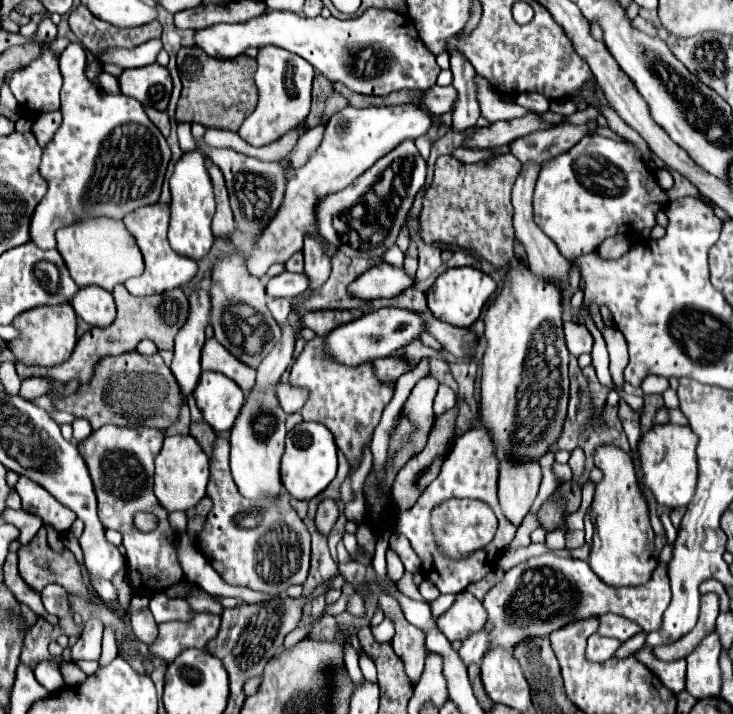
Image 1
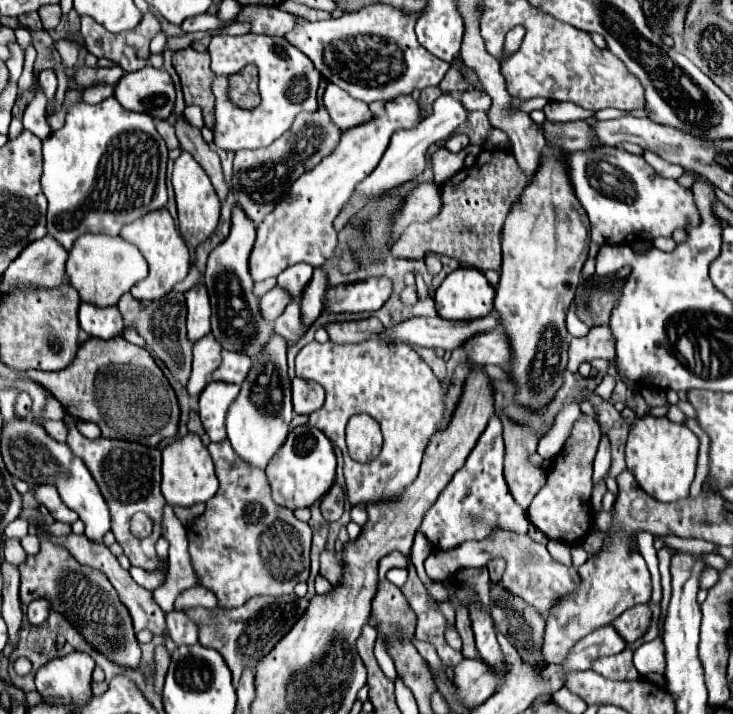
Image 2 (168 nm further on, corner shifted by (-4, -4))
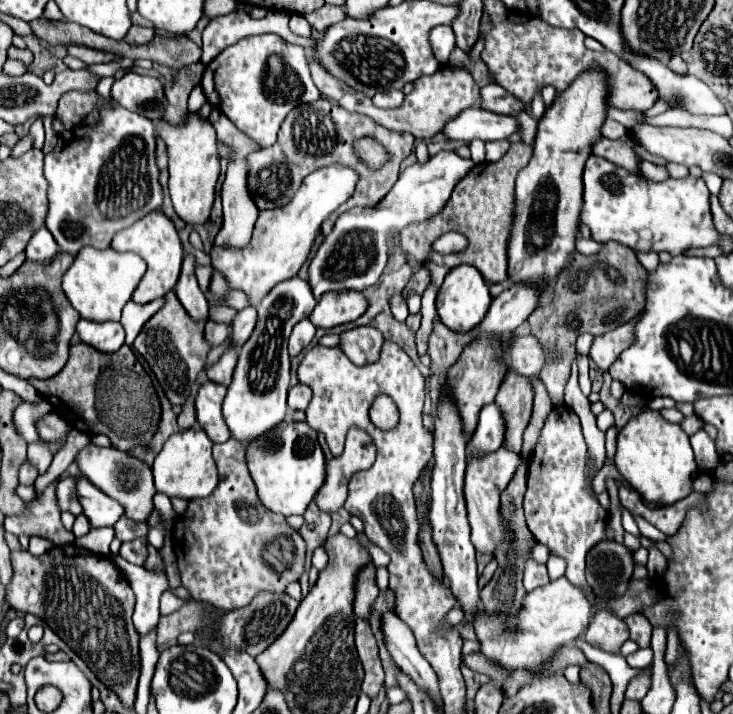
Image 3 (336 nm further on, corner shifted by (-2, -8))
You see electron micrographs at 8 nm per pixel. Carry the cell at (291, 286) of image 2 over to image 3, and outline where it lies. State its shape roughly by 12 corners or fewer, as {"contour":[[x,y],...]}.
{"contour":[[305,278],[257,306],[223,418],[251,444],[287,414],[291,328],[317,300]]}

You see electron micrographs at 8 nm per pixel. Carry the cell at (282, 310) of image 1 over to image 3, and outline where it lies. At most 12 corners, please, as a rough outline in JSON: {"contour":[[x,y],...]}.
{"contour":[[311,320],[295,324],[289,354],[297,356],[315,336]]}

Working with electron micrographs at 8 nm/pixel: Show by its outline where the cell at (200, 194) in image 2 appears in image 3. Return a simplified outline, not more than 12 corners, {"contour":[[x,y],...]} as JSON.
{"contour":[[159,122],[177,216],[205,224],[215,200],[215,128]]}

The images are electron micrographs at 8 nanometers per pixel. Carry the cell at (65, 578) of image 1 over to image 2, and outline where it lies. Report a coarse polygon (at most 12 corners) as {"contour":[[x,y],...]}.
{"contour":[[41,538],[23,604],[51,610],[107,660],[139,668],[129,610],[103,572]]}

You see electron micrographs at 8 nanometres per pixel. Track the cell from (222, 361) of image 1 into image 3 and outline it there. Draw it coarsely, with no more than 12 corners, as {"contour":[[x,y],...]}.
{"contour":[[225,352],[207,370],[211,382],[229,386],[239,352]]}

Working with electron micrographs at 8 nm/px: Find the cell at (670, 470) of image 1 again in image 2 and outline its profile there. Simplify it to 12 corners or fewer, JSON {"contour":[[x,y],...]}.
{"contour":[[645,414],[627,470],[659,502],[689,496],[697,436]]}

